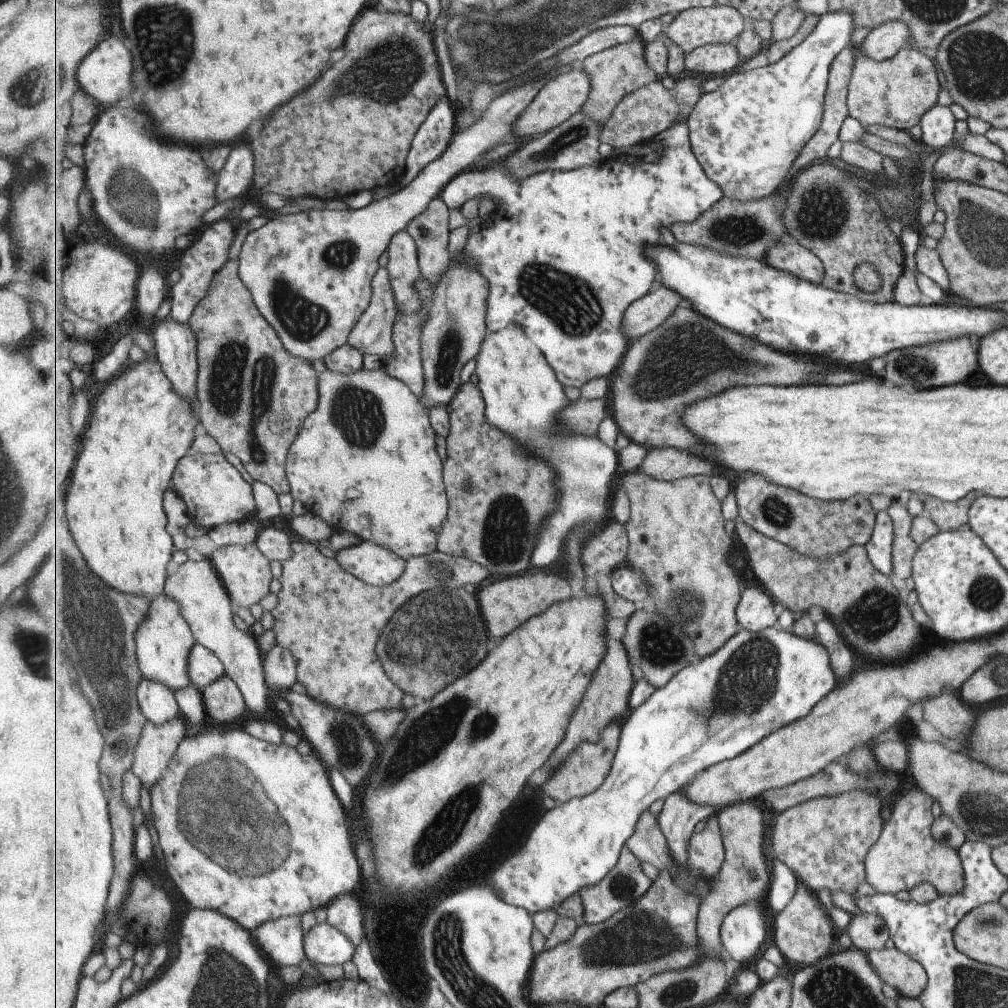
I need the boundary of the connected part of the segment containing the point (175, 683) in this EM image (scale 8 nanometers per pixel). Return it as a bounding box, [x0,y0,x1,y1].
[136,593,197,692]

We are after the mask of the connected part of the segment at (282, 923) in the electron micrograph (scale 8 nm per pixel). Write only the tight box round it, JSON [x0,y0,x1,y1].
[252,916,326,985]

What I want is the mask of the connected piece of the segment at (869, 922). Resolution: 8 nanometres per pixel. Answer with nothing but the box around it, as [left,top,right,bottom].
[846,911,888,953]

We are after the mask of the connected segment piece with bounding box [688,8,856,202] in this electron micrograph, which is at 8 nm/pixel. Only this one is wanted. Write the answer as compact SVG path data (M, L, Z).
M853 10L826 11L819 16L815 31L780 63L763 68L747 68L746 72L731 75L714 92L707 92L689 116L690 142L695 157L704 166L708 176L721 184L725 197L734 200L764 200L790 183L789 172L805 149L805 144L816 135L821 110L824 110L823 92L832 61L849 46L850 34L856 28Z

